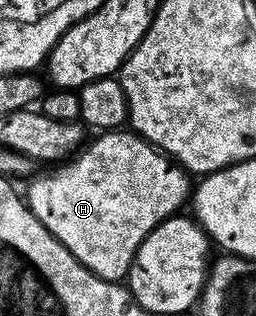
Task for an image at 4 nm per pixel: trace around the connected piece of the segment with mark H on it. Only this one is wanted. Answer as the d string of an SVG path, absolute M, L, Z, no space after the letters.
M115 129L97 136L85 144L84 149L79 150L69 161L62 161L53 168L51 175L42 175L29 180L30 188L24 191L26 206L30 208L30 212L46 226L48 233L52 233L52 237L56 237L56 241L60 241L60 245L64 245L68 249L68 253L72 253L72 257L76 257L83 263L93 275L99 275L101 279L111 281L122 281L130 274L130 266L134 260L134 254L138 251L139 245L144 241L144 237L148 237L148 233L152 233L152 229L158 223L163 223L165 219L171 218L175 213L181 212L182 202L189 200L192 195L192 179L187 172L183 171L177 163L168 155L162 154L158 148L154 147L147 139L140 138L129 129Z

